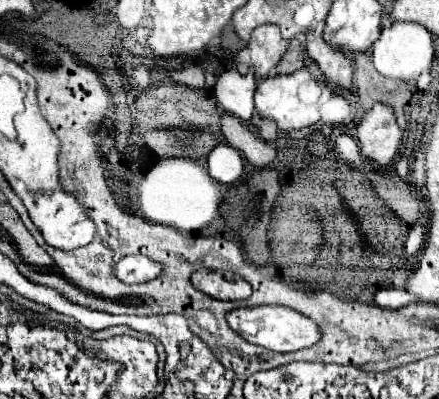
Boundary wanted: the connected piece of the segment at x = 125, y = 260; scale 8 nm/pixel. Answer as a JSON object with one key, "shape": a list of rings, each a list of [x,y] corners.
{"shape":[[[127,255],[115,263],[113,273],[119,281],[127,285],[135,285],[135,283],[147,283],[153,277],[159,277],[161,265],[157,265],[155,261],[149,261],[145,255]]]}

